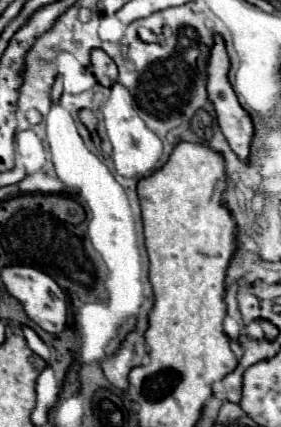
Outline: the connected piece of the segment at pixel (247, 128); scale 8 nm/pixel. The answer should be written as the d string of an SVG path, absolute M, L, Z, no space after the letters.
M215 34L213 36L213 46L211 46L211 52L209 52L209 64L207 64L209 102L215 108L215 114L219 118L219 128L221 128L223 136L227 138L231 150L237 154L237 158L241 162L249 162L251 144L253 144L253 138L255 138L255 124L253 124L251 114L237 102L237 94L235 94L235 90L229 82L229 68L231 68L231 62L229 62L229 54L227 54L227 48L225 48L225 40L223 40L223 36Z

